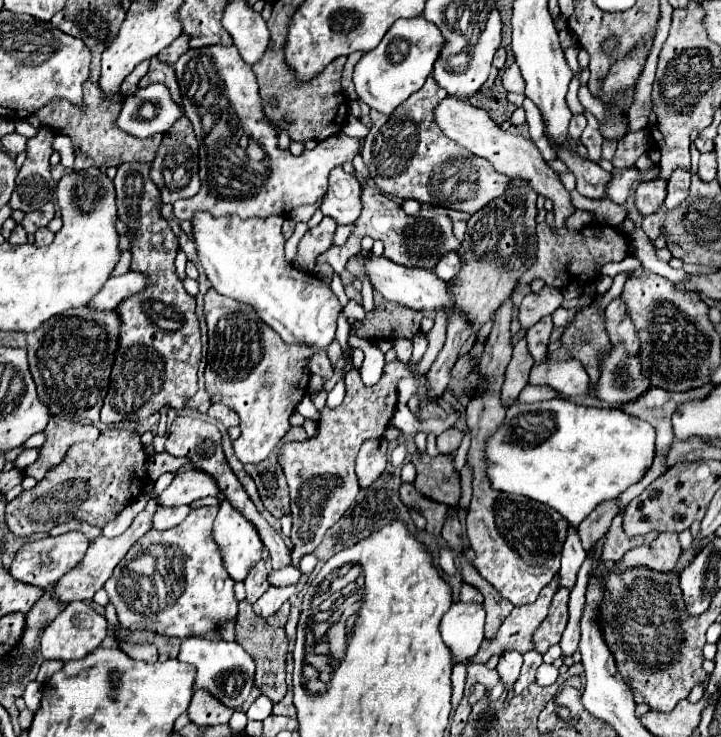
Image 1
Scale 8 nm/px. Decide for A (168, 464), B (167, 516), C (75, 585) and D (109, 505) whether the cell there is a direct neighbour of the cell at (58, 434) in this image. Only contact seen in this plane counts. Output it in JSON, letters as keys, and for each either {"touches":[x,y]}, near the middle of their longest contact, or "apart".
{"A":"apart","B":"apart","C":"apart","D":{"touches":[68,449]}}

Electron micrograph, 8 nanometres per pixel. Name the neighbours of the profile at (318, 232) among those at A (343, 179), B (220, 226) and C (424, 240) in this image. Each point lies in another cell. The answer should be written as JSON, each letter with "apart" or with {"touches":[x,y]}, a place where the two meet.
{"A":{"touches":[332,218]},"B":{"touches":[302,269]},"C":{"touches":[320,254]}}

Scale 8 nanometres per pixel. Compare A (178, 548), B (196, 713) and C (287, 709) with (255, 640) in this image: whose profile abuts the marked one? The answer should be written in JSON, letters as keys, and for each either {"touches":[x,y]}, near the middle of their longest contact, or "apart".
{"A":{"touches":[237,610]},"B":"apart","C":{"touches":[285,680]}}

